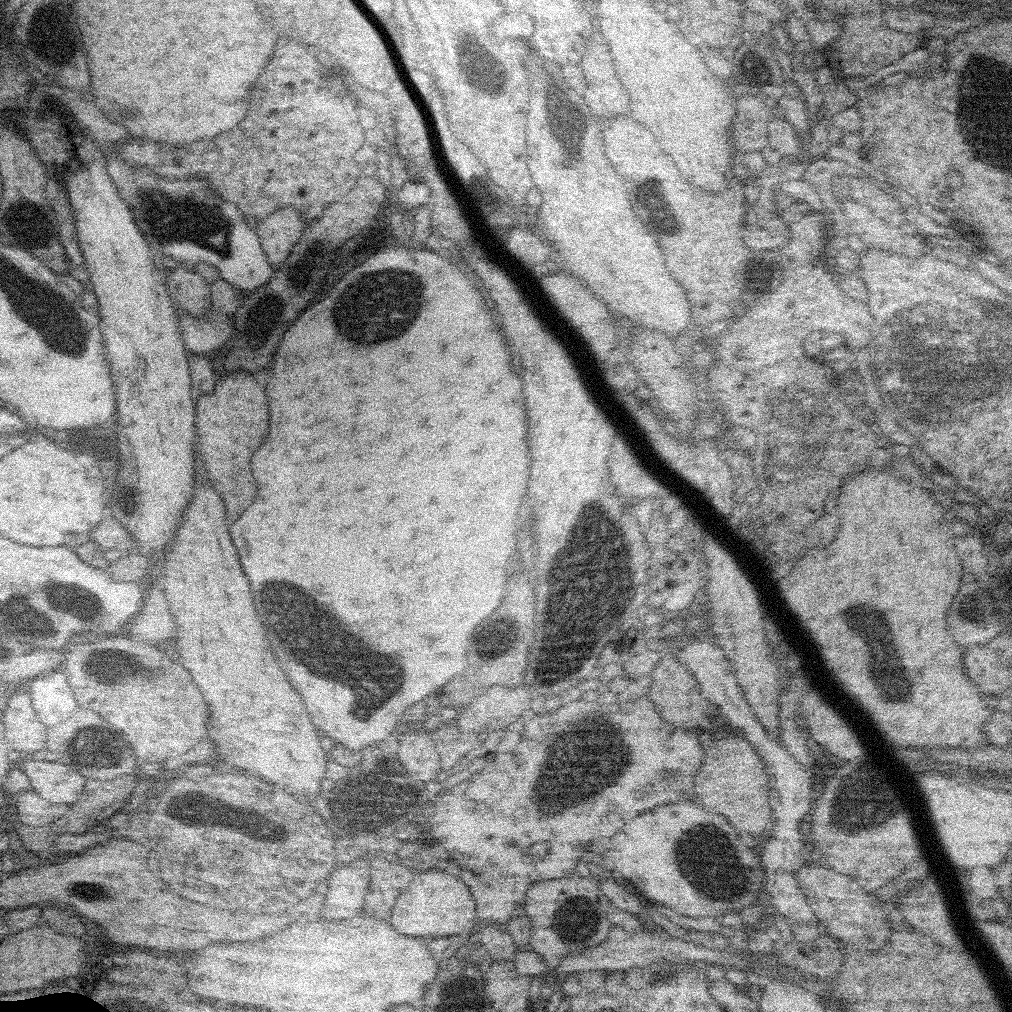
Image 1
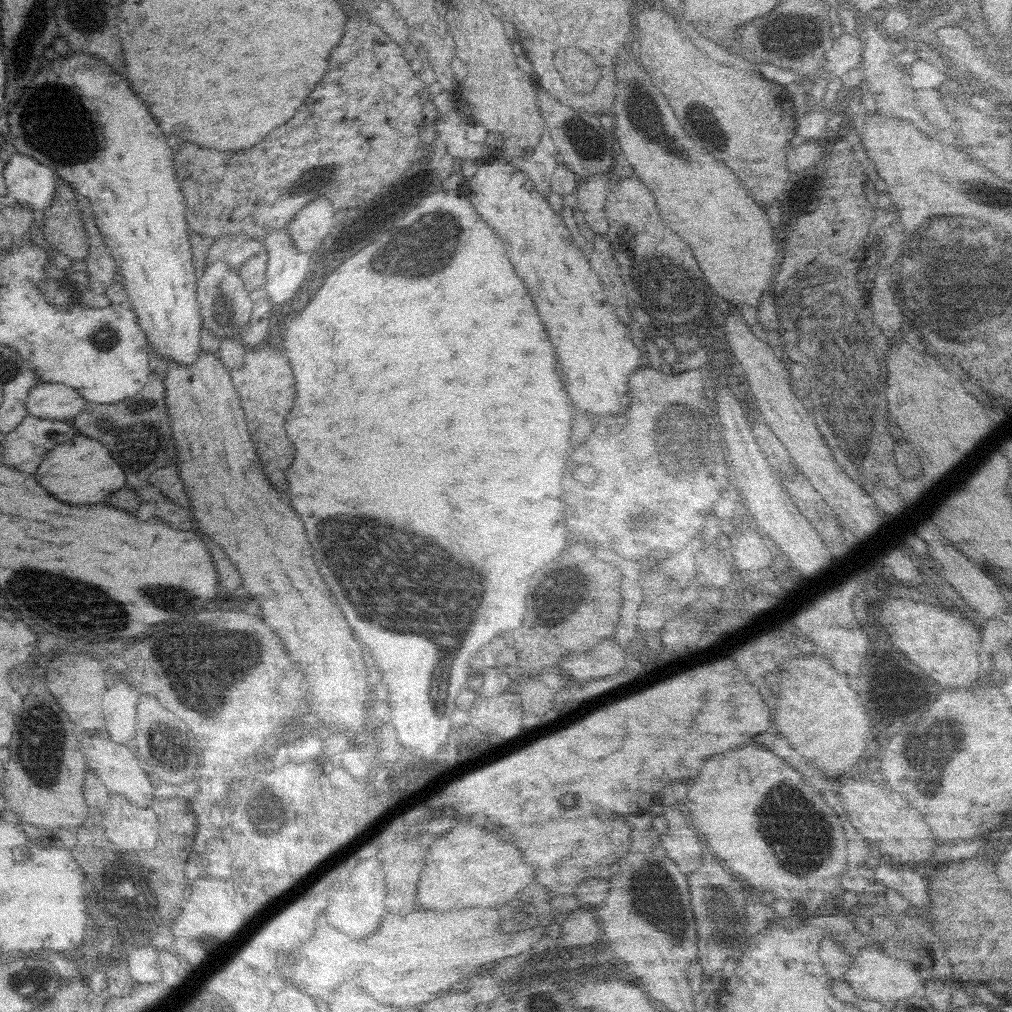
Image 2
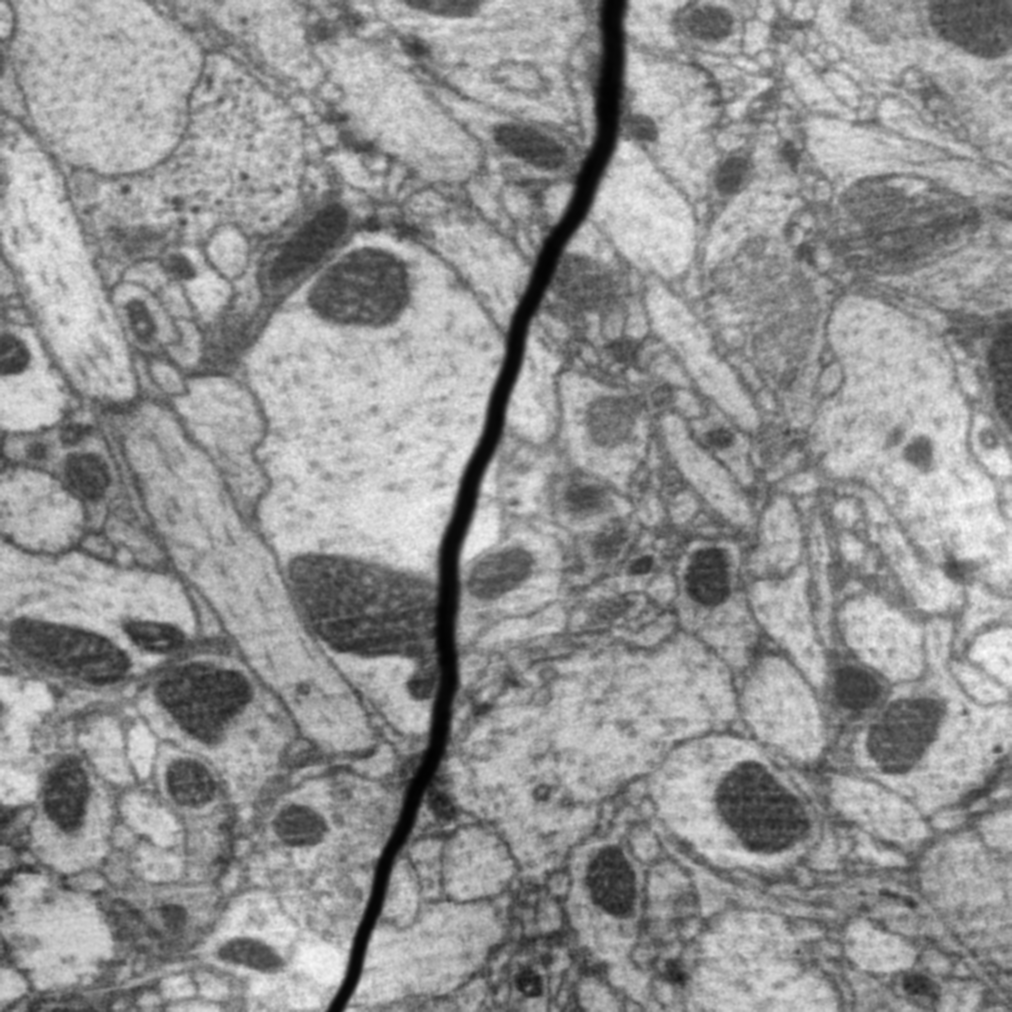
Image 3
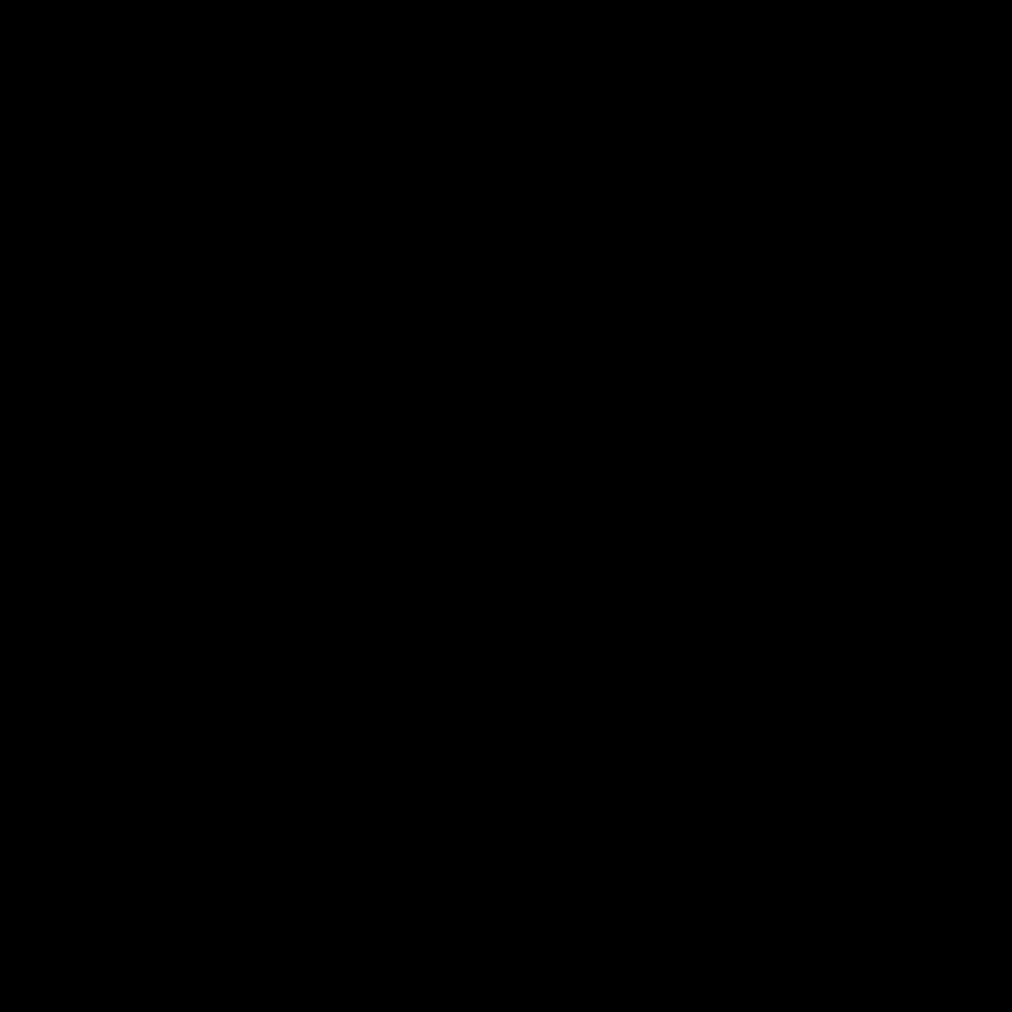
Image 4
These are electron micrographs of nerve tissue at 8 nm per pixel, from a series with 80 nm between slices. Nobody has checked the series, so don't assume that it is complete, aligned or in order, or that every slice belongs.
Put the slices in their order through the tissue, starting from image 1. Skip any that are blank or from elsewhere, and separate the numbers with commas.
1, 3, 2

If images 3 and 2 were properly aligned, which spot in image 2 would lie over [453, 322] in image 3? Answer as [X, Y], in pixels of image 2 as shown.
[483, 286]

